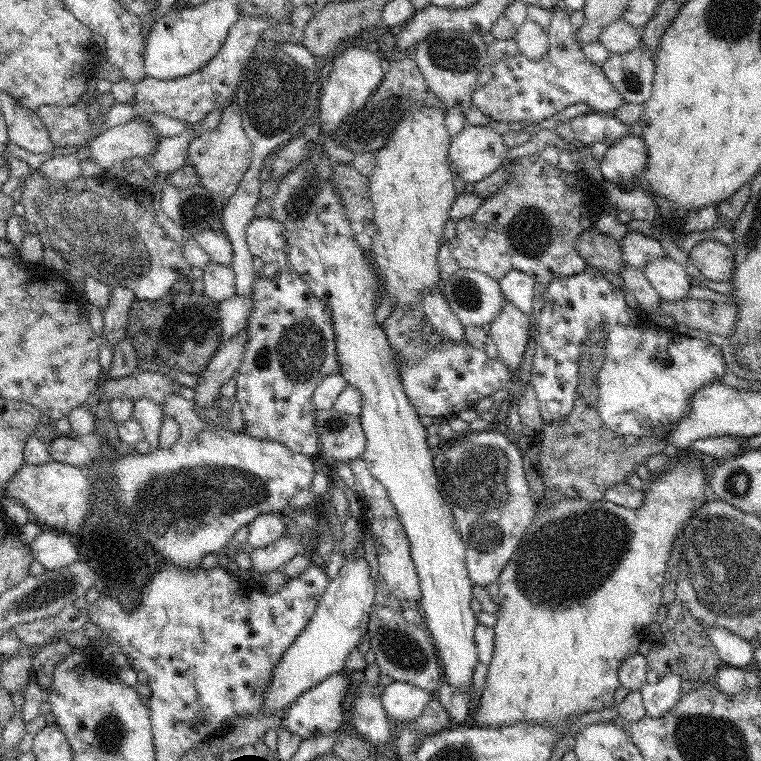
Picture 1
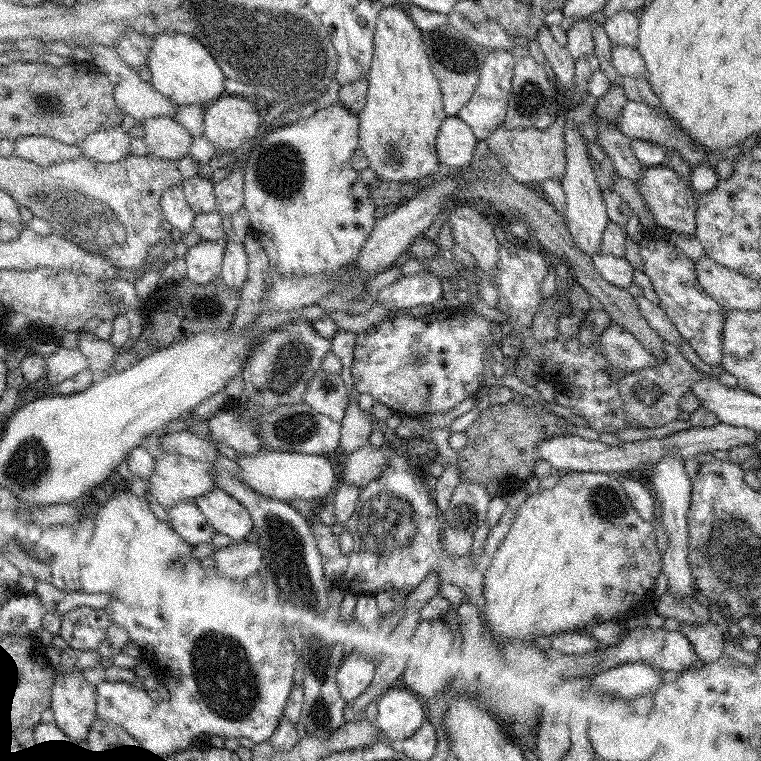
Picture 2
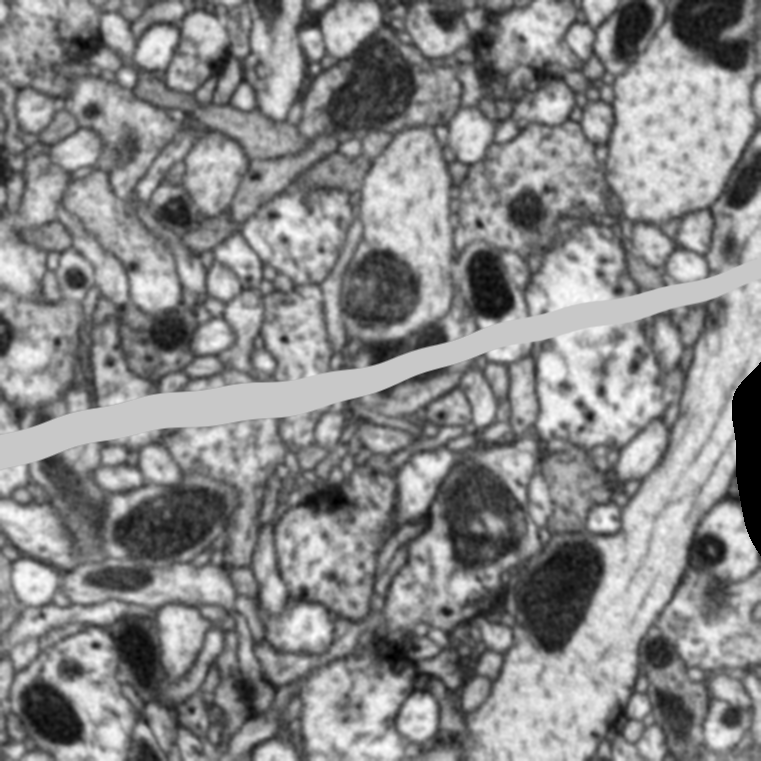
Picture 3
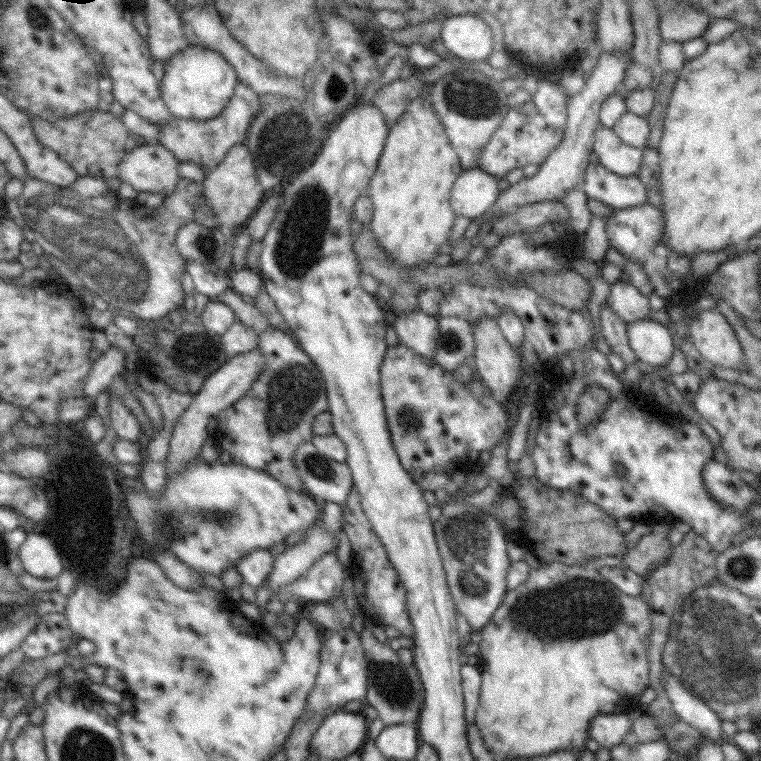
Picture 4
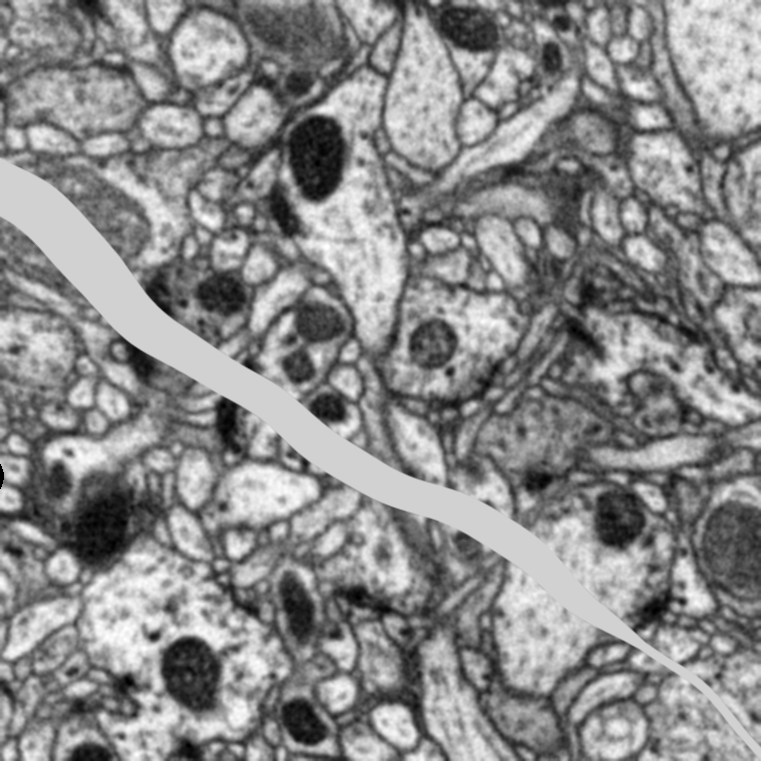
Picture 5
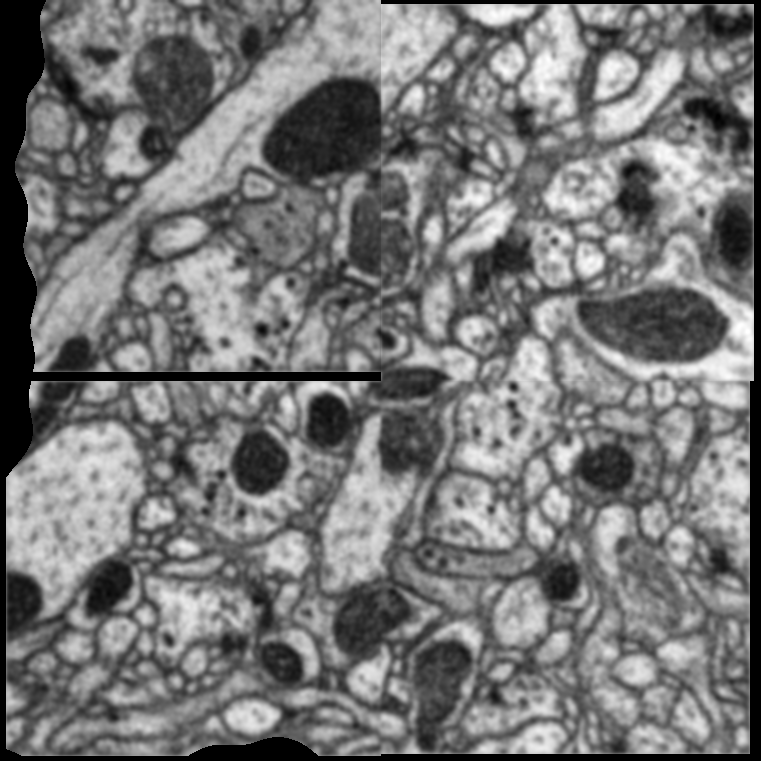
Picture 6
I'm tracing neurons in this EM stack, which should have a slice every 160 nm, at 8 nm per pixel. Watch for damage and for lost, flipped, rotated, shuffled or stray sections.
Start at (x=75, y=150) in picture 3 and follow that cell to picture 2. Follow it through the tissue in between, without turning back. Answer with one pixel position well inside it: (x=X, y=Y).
(x=166, y=139)

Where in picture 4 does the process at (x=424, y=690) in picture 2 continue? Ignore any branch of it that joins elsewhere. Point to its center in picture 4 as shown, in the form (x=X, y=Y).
(x=470, y=676)

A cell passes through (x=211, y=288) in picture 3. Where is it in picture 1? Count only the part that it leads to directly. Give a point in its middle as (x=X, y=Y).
(x=219, y=281)

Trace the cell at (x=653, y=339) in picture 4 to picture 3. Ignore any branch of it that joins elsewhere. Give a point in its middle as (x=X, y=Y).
(x=690, y=269)

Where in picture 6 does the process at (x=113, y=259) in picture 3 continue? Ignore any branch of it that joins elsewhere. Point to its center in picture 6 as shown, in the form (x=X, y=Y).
(x=654, y=519)

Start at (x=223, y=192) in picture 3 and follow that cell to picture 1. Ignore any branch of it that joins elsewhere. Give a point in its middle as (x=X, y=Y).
(x=220, y=158)

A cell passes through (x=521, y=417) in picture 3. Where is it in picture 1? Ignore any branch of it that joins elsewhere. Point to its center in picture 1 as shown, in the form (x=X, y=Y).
(x=509, y=331)

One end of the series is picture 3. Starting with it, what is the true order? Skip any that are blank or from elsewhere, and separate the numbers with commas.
3, 6, 1, 4, 5, 2

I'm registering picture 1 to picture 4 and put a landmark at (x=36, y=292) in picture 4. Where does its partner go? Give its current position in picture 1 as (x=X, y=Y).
(x=25, y=277)

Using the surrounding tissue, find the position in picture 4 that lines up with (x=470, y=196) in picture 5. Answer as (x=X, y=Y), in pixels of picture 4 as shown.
(x=451, y=268)

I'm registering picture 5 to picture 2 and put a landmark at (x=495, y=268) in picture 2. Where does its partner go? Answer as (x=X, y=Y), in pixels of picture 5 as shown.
(x=505, y=249)

